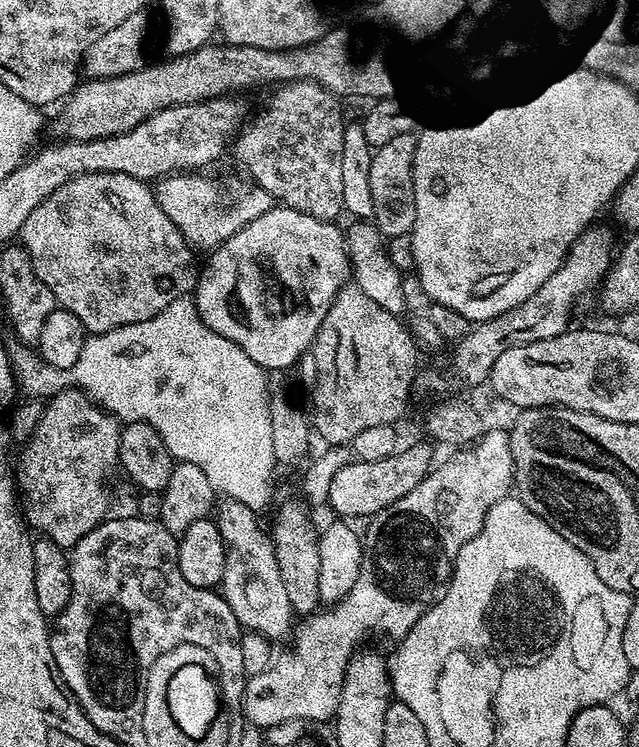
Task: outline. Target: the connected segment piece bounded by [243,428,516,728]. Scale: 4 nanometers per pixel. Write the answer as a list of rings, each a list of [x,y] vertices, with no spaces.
[[[505,429],[485,431],[475,444],[457,452],[460,453],[450,457],[441,468],[440,465],[433,467],[427,478],[418,482],[406,498],[398,498],[398,502],[367,521],[368,533],[365,531],[362,536],[364,557],[354,590],[331,605],[330,610],[320,610],[301,619],[291,637],[292,652],[286,653],[277,664],[262,669],[257,676],[252,674],[247,677],[243,715],[251,727],[253,724],[256,728],[276,728],[283,720],[331,721],[340,705],[348,663],[357,655],[361,647],[359,644],[367,638],[368,632],[381,632],[393,642],[399,642],[414,622],[418,622],[422,614],[426,614],[444,597],[462,546],[466,546],[466,542],[482,530],[488,511],[513,491],[516,475],[514,458],[510,454],[510,438]]]

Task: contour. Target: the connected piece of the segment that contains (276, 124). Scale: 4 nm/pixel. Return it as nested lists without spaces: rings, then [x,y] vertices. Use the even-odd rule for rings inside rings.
[[[296,80],[293,84],[281,84],[275,89],[276,92],[264,104],[264,109],[256,117],[249,119],[244,127],[240,129],[234,143],[231,145],[231,155],[236,155],[236,160],[242,167],[248,171],[248,176],[255,187],[266,190],[273,198],[273,201],[279,202],[283,207],[293,208],[302,214],[310,214],[319,220],[339,221],[339,216],[344,212],[344,203],[342,202],[342,134],[346,117],[340,113],[341,101],[332,92],[325,90],[320,84],[314,84],[310,80]]]

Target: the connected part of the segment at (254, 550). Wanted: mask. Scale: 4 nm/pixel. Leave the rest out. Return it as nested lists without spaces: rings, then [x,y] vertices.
[[[229,499],[223,503],[219,505],[220,513],[218,508],[214,519],[228,550],[222,581],[224,601],[230,610],[234,610],[234,618],[238,618],[241,629],[248,631],[249,628],[268,640],[287,637],[294,628],[294,613],[290,598],[286,598],[286,582],[282,582],[282,570],[278,568],[271,535],[260,525],[261,517],[250,510],[250,506]]]

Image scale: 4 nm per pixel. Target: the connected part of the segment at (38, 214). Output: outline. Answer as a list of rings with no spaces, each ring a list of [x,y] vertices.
[[[91,172],[70,178],[70,182],[58,186],[58,190],[54,190],[54,194],[50,194],[50,198],[46,198],[46,202],[42,202],[38,206],[34,206],[34,210],[30,210],[30,218],[26,218],[26,222],[20,227],[18,240],[28,252],[30,262],[34,266],[34,274],[38,274],[38,278],[42,278],[42,282],[46,282],[46,286],[50,286],[50,294],[54,294],[57,305],[70,310],[70,314],[78,314],[78,318],[83,322],[85,328],[93,335],[138,322],[146,322],[150,318],[162,314],[162,310],[166,310],[166,306],[170,306],[175,300],[183,300],[196,291],[198,268],[197,265],[192,265],[192,255],[194,255],[192,245],[186,242],[186,238],[182,238],[178,226],[174,226],[174,222],[170,222],[166,210],[162,210],[162,206],[158,206],[155,191],[145,181],[130,178],[130,174]]]

